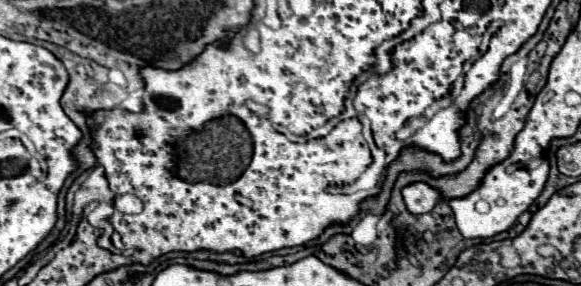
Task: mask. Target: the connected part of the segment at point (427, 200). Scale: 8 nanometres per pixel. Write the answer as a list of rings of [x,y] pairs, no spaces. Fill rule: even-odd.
[[[416,181],[416,183],[410,183],[410,185],[402,187],[402,197],[404,197],[404,203],[406,203],[408,211],[414,213],[414,215],[432,211],[434,205],[444,199],[440,189],[434,189],[424,181]]]

